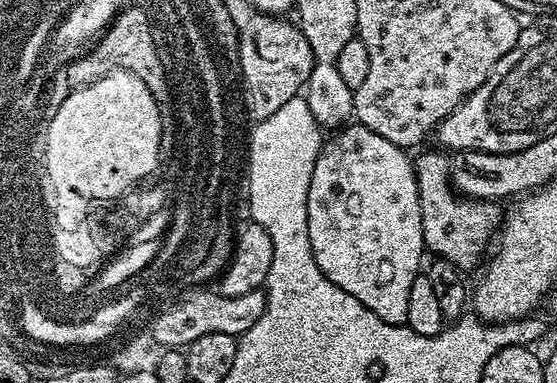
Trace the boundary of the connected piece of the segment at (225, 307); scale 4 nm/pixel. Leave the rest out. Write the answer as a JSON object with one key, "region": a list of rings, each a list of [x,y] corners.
{"region":[[[207,289],[198,290],[190,294],[188,297],[181,299],[177,307],[171,309],[170,312],[163,312],[158,318],[156,326],[151,336],[154,344],[166,347],[181,347],[180,349],[188,349],[195,341],[199,341],[199,337],[207,337],[211,334],[227,334],[234,337],[240,337],[251,329],[251,325],[255,325],[255,321],[259,321],[259,317],[263,317],[265,312],[265,304],[263,295],[260,290],[247,293],[243,297],[226,298],[225,295],[218,293],[216,290],[205,291]]]}

